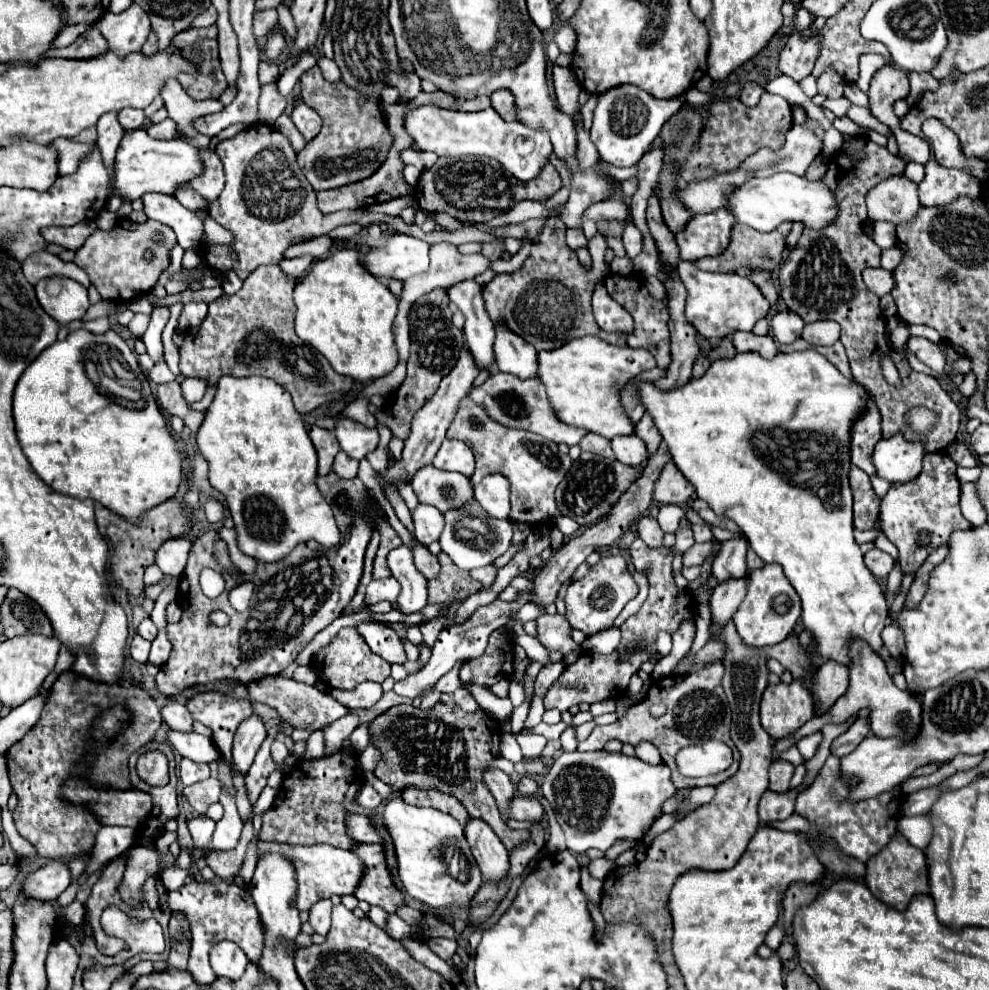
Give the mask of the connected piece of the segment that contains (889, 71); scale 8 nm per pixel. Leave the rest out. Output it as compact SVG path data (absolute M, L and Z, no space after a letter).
M885 64L873 74L869 88L871 112L879 122L887 124L893 130L897 142L907 142L907 132L903 132L899 126L899 118L893 112L893 102L905 98L907 94L909 94L907 72L899 70L897 66Z

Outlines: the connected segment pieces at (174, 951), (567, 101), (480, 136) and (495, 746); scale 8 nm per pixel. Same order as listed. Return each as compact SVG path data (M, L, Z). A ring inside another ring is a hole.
M173 912L169 920L169 936L171 936L169 968L187 968L191 950L191 932L189 932L189 922L181 912Z
M553 66L553 86L555 86L559 110L563 110L563 114L571 116L575 122L575 128L577 128L577 120L579 120L577 102L579 102L581 86L579 86L579 82L575 82L575 74L571 74L569 68Z
M419 106L405 112L403 124L417 150L429 150L437 156L451 158L467 154L489 156L499 160L507 172L523 182L533 180L551 154L551 140L547 138L547 130L531 130L519 120L505 122L493 108L483 112L455 112L439 106Z
M441 694L441 700L429 710L413 708L411 704L405 708L399 704L385 710L371 722L369 738L381 752L381 762L375 766L375 776L393 786L393 790L413 784L417 788L435 788L459 798L471 816L483 818L491 824L507 850L527 838L525 832L511 832L499 818L495 798L483 782L483 768L491 766L501 744L499 724L485 712L467 714L457 708L453 694Z

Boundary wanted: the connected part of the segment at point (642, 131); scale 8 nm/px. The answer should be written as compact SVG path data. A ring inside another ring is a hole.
M623 84L611 88L603 94L597 94L597 108L593 112L593 126L591 126L591 140L597 146L601 160L613 166L633 166L641 160L645 150L657 138L663 122L681 108L685 96L677 96L671 100L659 100L637 86Z

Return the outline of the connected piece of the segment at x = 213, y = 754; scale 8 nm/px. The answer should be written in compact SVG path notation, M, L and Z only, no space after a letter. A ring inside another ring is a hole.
M167 730L167 740L169 744L185 758L193 760L193 762L205 762L205 764L211 764L215 762L221 754L219 750L215 748L213 740L207 738L207 736L201 736L197 732L191 732L191 734L183 734L183 732L177 732L177 730Z

